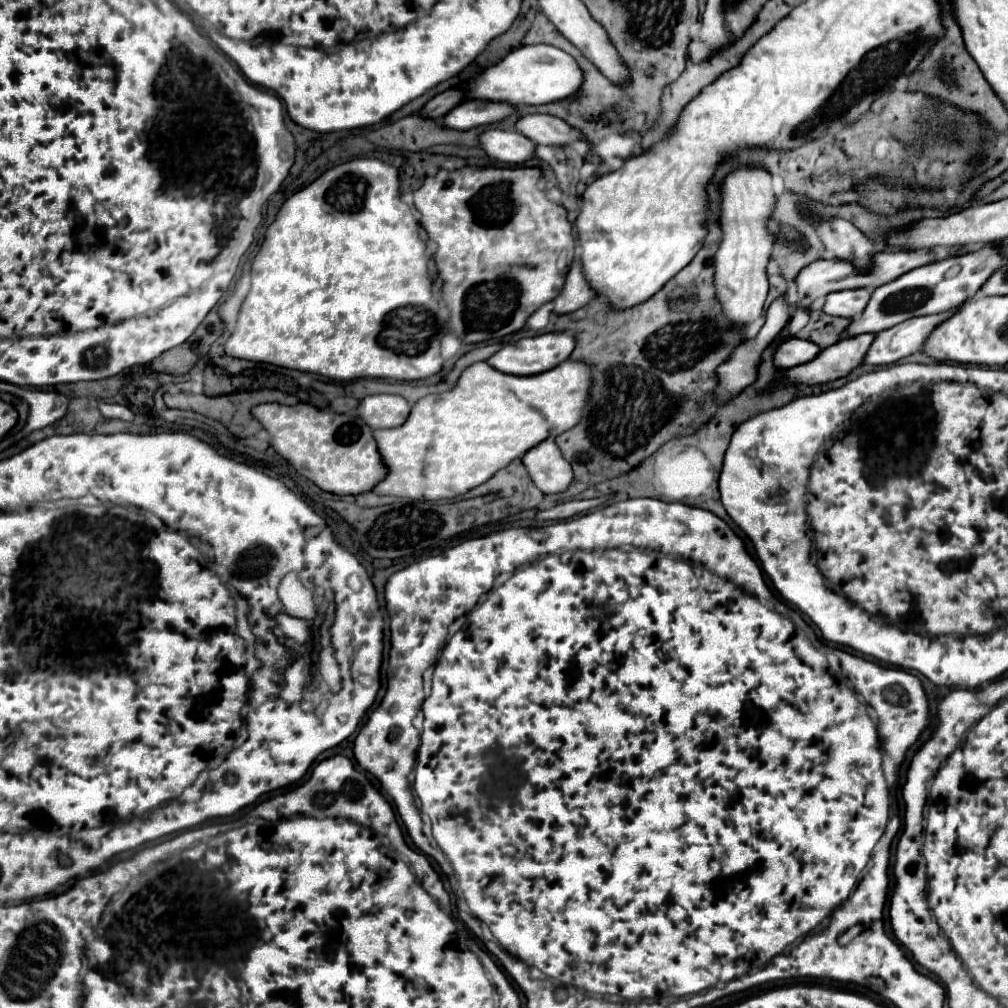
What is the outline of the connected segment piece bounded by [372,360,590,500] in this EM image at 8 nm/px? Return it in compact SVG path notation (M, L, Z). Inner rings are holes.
M570 360L540 376L532 376L532 380L504 376L494 368L488 368L486 362L476 362L462 372L452 390L420 398L412 406L404 424L390 430L372 432L382 456L382 464L388 468L386 476L372 488L372 492L378 496L398 496L412 500L446 500L466 494L470 488L480 486L492 478L494 472L536 446L536 442L556 438L558 432L572 428L572 424L580 420L580 408L584 408L584 396L588 396L588 390L588 368Z

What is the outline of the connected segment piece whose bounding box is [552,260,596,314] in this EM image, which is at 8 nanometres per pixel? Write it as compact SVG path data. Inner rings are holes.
M574 260L560 294L552 302L552 312L570 314L570 312L582 308L592 296L596 296L596 294L592 294L592 288L586 284L586 280L580 272L580 264Z

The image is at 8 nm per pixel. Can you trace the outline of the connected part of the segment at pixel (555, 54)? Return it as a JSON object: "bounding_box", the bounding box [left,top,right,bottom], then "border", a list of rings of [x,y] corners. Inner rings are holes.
{"bounding_box":[470,44,584,104],"border":[[[532,44],[512,50],[506,58],[478,74],[474,80],[476,92],[472,92],[470,98],[510,104],[548,104],[574,94],[584,82],[584,72],[568,52],[546,44]]]}

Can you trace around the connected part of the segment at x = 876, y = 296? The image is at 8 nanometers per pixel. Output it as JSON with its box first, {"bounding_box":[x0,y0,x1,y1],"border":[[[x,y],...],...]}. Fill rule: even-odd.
{"bounding_box":[844,244,1004,338],"border":[[[986,244],[970,254],[946,258],[936,264],[928,264],[924,268],[914,268],[912,272],[906,272],[904,276],[878,286],[860,314],[860,318],[854,318],[848,328],[844,328],[846,338],[854,338],[860,334],[878,334],[886,328],[892,328],[904,320],[916,318],[916,316],[930,316],[930,314],[942,314],[946,310],[952,310],[960,306],[964,300],[974,298],[974,294],[980,290],[980,286],[988,280],[988,276],[1004,262],[998,248],[994,244]]]}

